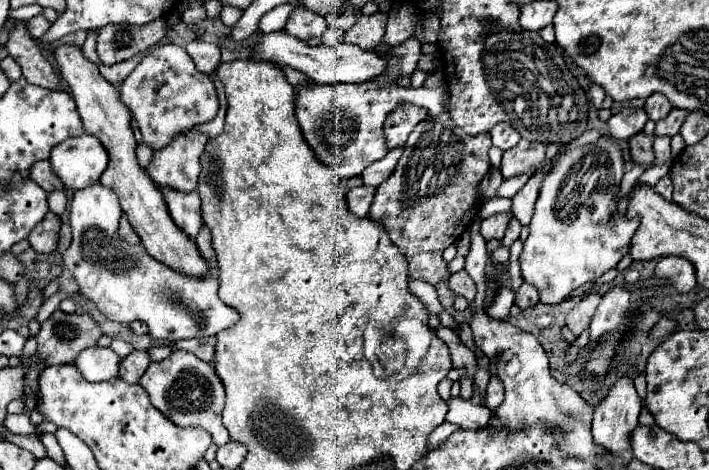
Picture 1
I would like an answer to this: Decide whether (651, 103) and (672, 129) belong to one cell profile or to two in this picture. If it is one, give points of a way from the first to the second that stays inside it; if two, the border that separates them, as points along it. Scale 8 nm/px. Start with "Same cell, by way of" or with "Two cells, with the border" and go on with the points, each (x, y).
Two cells, with the border (656, 123), (657, 120), (661, 120), (661, 118), (668, 116), (669, 112), (671, 112), (671, 110), (674, 107)

